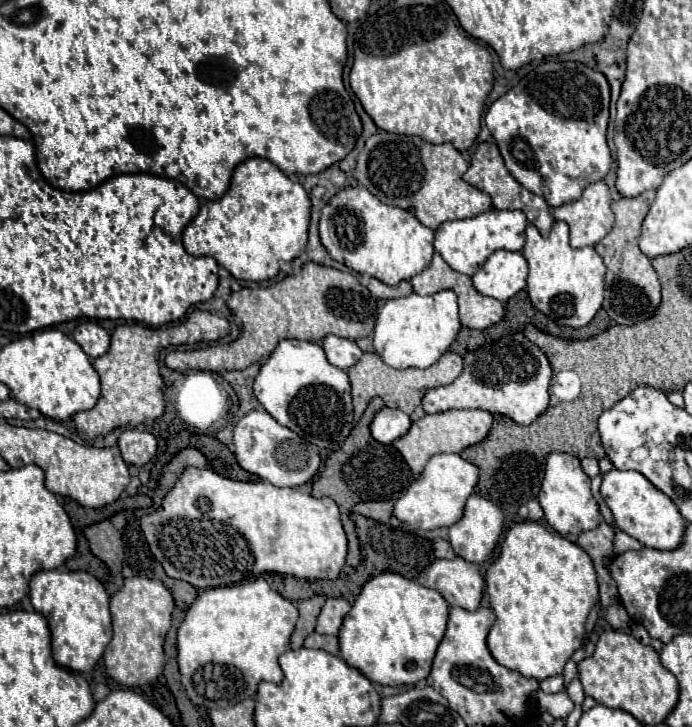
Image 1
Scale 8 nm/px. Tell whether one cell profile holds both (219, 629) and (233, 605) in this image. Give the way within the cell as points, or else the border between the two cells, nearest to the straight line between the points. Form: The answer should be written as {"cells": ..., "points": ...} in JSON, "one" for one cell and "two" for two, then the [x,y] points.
{"cells":"one","points":[[218,633],[238,618]]}

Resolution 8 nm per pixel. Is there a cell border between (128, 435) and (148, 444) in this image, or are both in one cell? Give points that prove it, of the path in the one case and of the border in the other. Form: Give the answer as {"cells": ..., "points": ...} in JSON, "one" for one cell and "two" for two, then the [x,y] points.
{"cells":"one","points":[[147,440]]}

